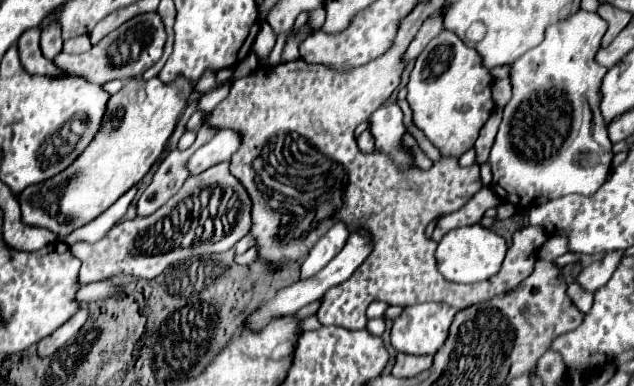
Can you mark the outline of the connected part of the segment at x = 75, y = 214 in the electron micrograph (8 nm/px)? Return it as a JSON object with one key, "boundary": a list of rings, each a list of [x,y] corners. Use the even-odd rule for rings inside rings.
{"boundary":[[[183,75],[171,83],[163,83],[159,77],[149,81],[137,77],[131,79],[109,99],[105,123],[97,133],[97,139],[93,139],[81,157],[61,171],[61,175],[55,175],[45,183],[29,185],[19,193],[21,221],[31,227],[45,227],[57,235],[67,235],[99,217],[123,193],[137,185],[163,153],[191,93],[193,83]]]}

